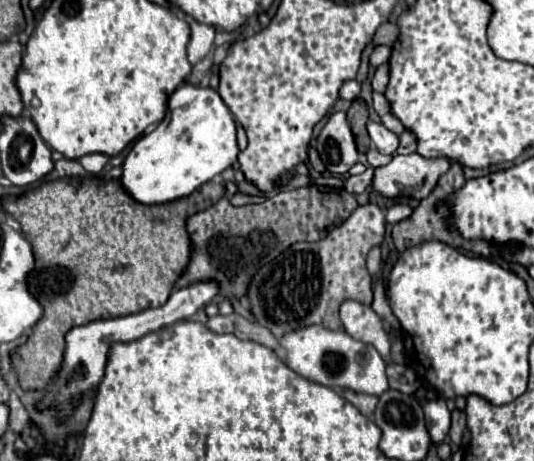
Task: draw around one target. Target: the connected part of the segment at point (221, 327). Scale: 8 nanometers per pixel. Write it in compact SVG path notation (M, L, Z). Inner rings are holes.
M230 314L230 316L214 316L214 318L208 318L208 328L218 332L218 334L224 334L224 332L230 332L242 340L254 340L258 344L264 344L272 350L280 350L280 342L278 338L270 332L270 330L264 330L264 326L256 324L256 322L250 322L246 320L244 316L240 314Z

